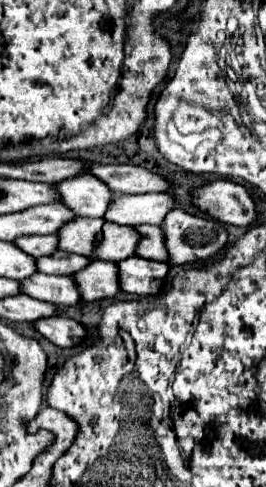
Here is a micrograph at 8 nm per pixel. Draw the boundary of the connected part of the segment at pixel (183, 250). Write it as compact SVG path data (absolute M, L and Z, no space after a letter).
M171 210L161 224L161 230L165 234L165 246L167 246L167 254L169 254L167 264L169 266L207 260L213 254L217 254L227 242L227 230L221 222L215 222L205 216L193 216L183 210Z

